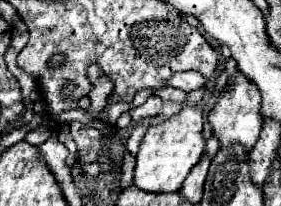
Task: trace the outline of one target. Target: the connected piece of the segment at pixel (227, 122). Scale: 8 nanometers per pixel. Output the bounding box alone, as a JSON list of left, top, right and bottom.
[207,73,263,151]

